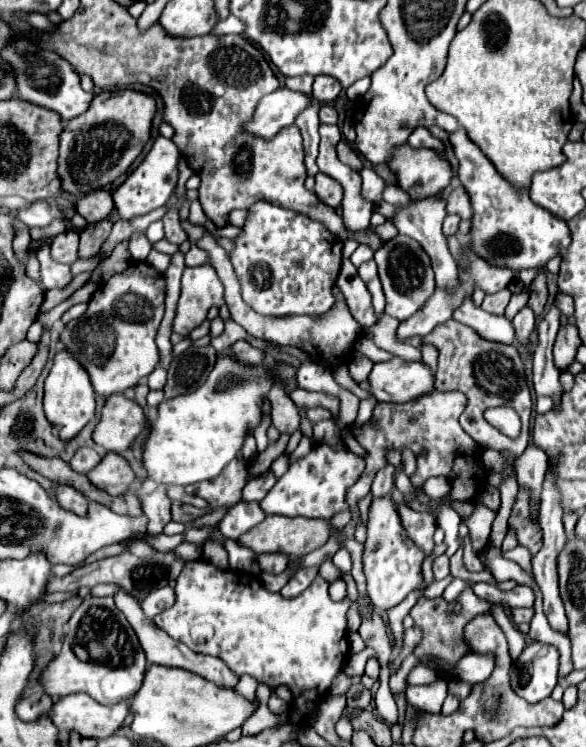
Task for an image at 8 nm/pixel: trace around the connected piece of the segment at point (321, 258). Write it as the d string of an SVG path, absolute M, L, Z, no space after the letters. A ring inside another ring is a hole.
M270 202L254 204L230 260L242 284L244 302L258 314L318 316L334 306L332 286L340 272L342 242L324 224L306 220L306 216L286 212Z

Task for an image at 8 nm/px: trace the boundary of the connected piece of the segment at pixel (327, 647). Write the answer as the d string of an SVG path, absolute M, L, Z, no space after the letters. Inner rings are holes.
M208 560L188 562L180 576L176 578L176 602L172 608L154 616L154 624L164 630L170 638L186 644L190 650L200 654L218 656L236 676L252 676L256 682L266 686L288 686L292 692L292 712L300 716L304 726L312 726L318 716L320 702L328 696L332 680L342 670L348 656L348 630L346 630L346 610L350 600L334 602L328 596L328 582L320 576L296 598L282 598L278 592L266 592L258 578L248 572L218 570ZM270 634L280 634L280 648L270 638Z

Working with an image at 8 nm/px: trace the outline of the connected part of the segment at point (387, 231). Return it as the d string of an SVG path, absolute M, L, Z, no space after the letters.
M386 220L382 226L372 226L372 230L376 230L384 240L390 240L390 238L398 236L398 230L396 230L396 226L390 220Z

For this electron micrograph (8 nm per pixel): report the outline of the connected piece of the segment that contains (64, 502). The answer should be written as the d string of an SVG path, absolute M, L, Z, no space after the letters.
M54 486L54 492L56 492L56 502L64 510L70 510L70 512L80 514L80 516L86 514L88 498L82 496L78 490L74 490L72 486Z

